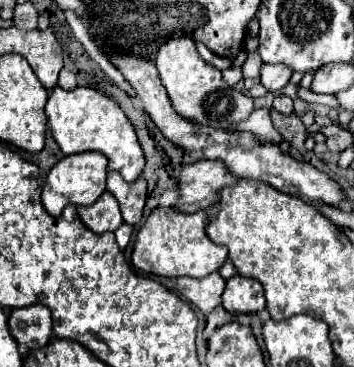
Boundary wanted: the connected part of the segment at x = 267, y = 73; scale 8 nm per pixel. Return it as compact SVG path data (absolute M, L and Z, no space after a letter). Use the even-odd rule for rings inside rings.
M262 64L260 66L260 74L262 74L264 88L268 92L278 94L290 82L292 70L288 66L284 66L284 64Z

